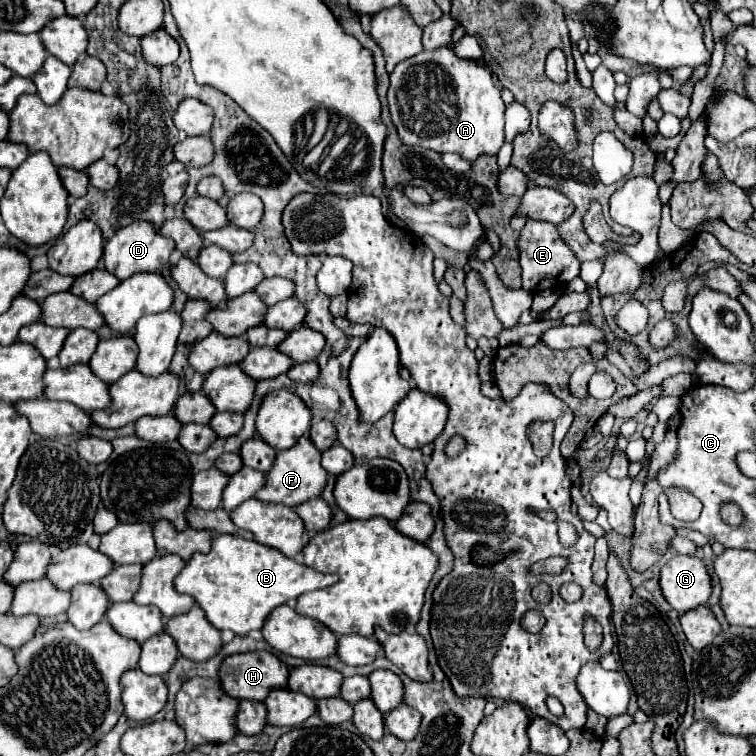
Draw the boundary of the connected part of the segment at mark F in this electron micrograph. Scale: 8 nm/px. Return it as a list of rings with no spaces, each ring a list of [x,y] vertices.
[[[303,435],[303,439],[299,439],[295,447],[277,453],[275,465],[271,467],[271,471],[267,471],[265,487],[255,495],[255,499],[265,503],[283,503],[289,507],[297,507],[307,499],[319,497],[325,485],[327,485],[327,471],[323,471],[321,465],[321,451],[311,443],[309,435]]]

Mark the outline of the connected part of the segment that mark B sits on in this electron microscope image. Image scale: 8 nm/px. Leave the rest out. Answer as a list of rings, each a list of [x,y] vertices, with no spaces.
[[[215,535],[211,551],[195,553],[177,575],[175,589],[193,595],[217,629],[231,629],[237,635],[247,635],[251,629],[261,629],[275,607],[283,603],[293,605],[299,595],[325,589],[337,581],[339,575],[315,571],[273,547],[233,535]]]

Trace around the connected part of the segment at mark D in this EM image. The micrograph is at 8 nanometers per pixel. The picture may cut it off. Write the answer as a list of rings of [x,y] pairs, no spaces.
[[[145,219],[135,221],[123,229],[119,229],[107,243],[105,243],[105,269],[117,275],[121,281],[131,277],[137,271],[159,271],[167,261],[171,251],[175,249],[175,243],[171,239],[159,235],[157,227],[153,223],[147,223]]]

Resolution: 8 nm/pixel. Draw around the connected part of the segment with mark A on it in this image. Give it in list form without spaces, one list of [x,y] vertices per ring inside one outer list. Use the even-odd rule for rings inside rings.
[[[439,47],[439,51],[421,51],[413,59],[397,63],[395,71],[391,73],[389,109],[397,133],[407,145],[419,145],[437,153],[457,153],[469,161],[475,161],[479,155],[497,155],[499,147],[505,141],[505,103],[501,99],[499,87],[495,87],[493,73],[487,69],[485,61],[463,59],[453,51],[453,47]]]

